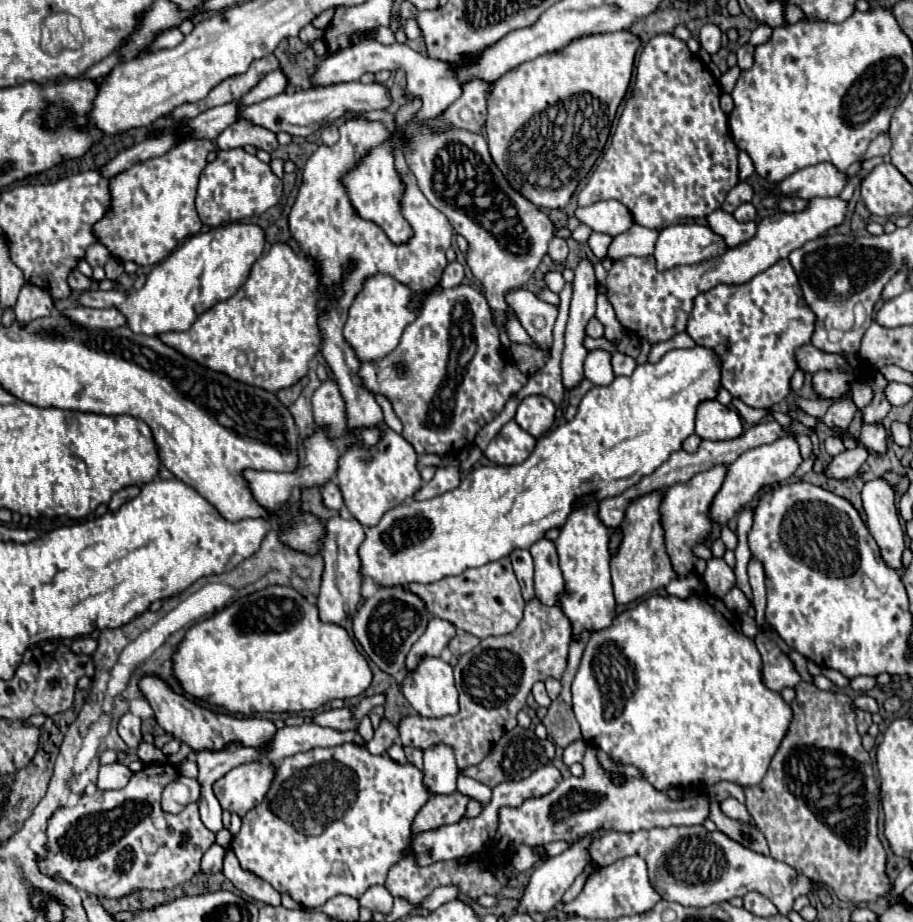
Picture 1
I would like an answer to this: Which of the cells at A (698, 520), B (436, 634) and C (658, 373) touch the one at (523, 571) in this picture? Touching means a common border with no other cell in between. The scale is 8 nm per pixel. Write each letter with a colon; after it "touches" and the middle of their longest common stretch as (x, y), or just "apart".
A: apart
B: apart
C: touches (517, 548)

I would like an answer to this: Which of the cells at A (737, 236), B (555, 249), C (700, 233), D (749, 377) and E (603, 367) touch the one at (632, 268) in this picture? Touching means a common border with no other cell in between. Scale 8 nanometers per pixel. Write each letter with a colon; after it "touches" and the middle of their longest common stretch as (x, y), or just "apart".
A: touches (747, 240)
B: apart
C: touches (684, 264)
D: touches (728, 283)
E: apart

